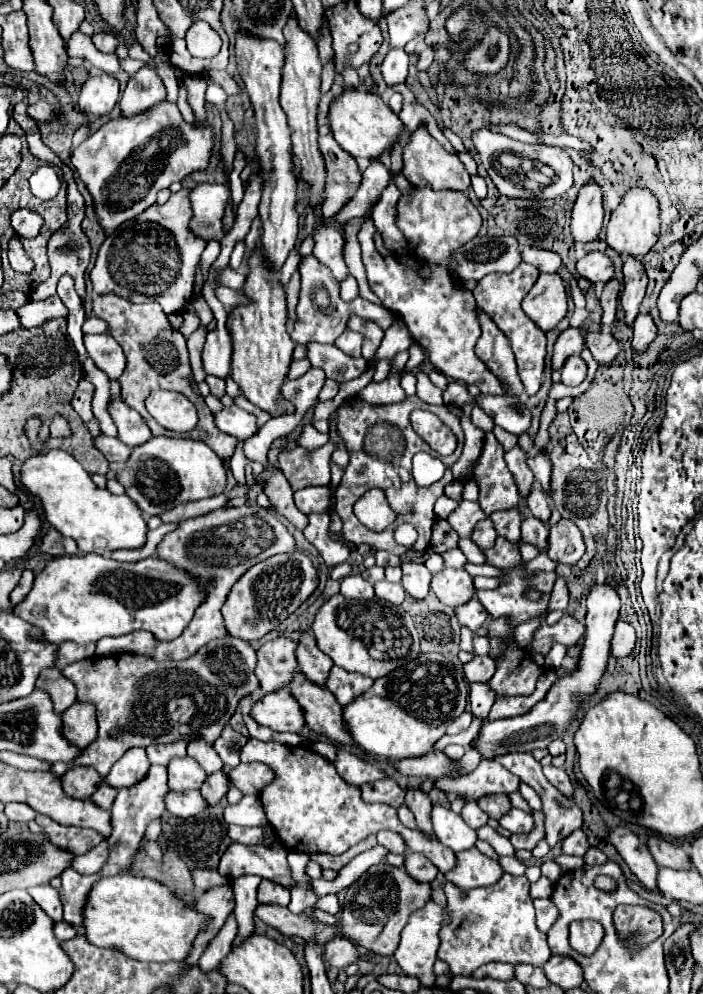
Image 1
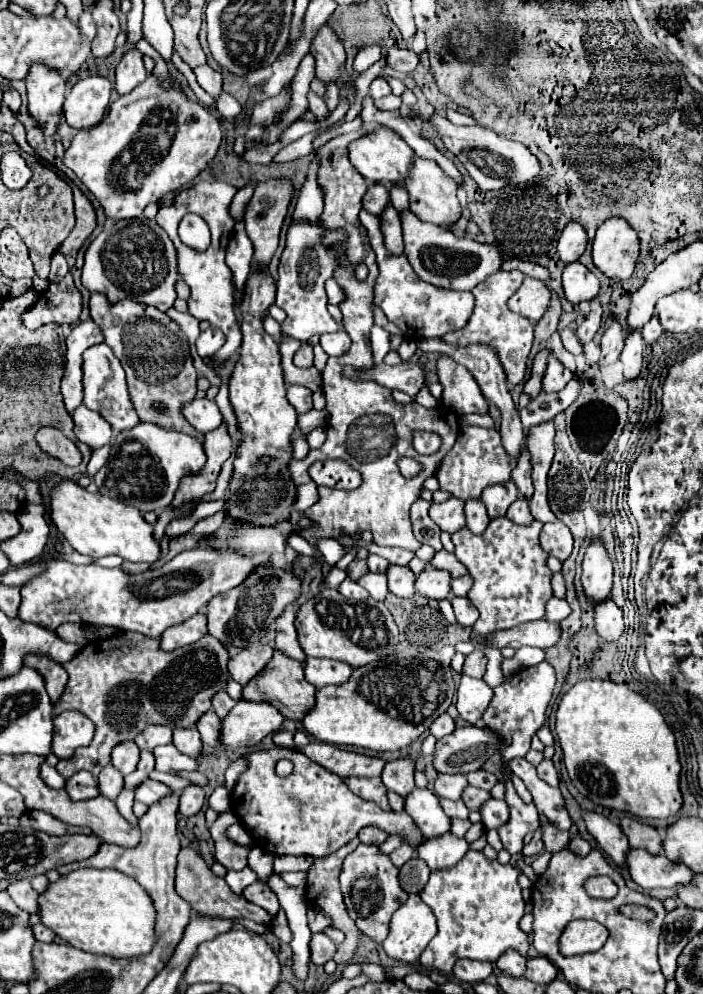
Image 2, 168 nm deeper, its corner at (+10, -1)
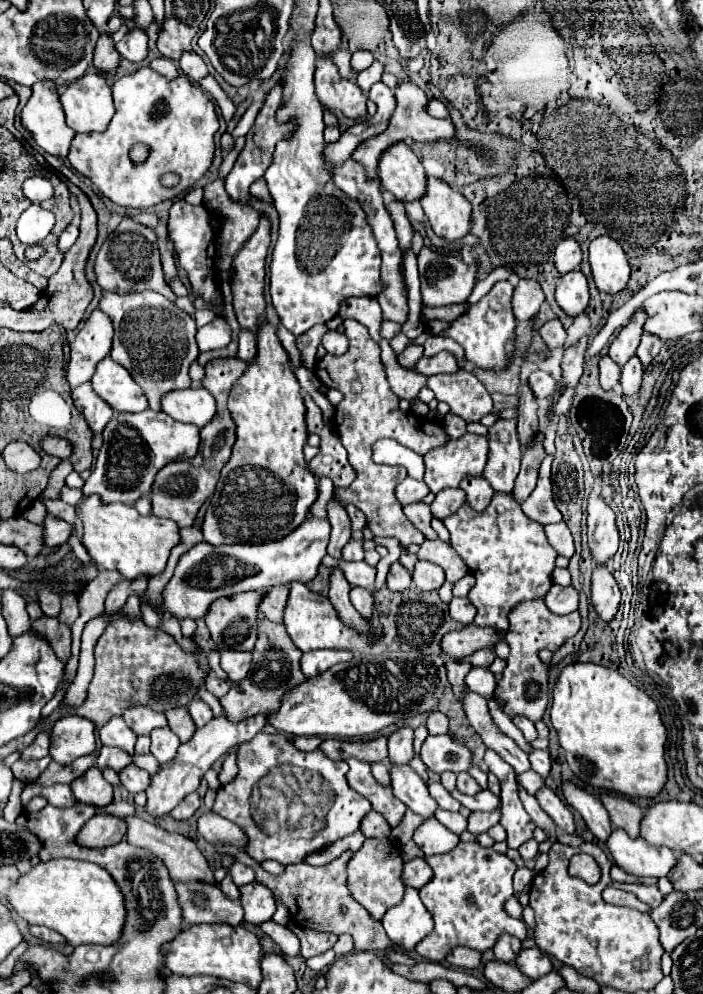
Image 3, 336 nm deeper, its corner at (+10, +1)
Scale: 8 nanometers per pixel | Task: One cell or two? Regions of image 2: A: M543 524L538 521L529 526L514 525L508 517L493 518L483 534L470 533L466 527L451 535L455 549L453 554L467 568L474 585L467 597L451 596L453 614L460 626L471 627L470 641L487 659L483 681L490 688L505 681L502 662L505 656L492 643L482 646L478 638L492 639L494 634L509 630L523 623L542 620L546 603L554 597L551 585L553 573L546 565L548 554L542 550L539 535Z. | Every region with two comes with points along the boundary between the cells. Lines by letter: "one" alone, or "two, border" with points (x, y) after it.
A: two, border (467, 596), (467, 599), (478, 612), (472, 627)

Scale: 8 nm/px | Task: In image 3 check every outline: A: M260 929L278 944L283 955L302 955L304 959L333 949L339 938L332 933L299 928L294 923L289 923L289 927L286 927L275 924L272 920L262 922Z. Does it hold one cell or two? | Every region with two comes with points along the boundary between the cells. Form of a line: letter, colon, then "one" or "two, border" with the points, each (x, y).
A: two, border (288, 928), (297, 938), (301, 954)

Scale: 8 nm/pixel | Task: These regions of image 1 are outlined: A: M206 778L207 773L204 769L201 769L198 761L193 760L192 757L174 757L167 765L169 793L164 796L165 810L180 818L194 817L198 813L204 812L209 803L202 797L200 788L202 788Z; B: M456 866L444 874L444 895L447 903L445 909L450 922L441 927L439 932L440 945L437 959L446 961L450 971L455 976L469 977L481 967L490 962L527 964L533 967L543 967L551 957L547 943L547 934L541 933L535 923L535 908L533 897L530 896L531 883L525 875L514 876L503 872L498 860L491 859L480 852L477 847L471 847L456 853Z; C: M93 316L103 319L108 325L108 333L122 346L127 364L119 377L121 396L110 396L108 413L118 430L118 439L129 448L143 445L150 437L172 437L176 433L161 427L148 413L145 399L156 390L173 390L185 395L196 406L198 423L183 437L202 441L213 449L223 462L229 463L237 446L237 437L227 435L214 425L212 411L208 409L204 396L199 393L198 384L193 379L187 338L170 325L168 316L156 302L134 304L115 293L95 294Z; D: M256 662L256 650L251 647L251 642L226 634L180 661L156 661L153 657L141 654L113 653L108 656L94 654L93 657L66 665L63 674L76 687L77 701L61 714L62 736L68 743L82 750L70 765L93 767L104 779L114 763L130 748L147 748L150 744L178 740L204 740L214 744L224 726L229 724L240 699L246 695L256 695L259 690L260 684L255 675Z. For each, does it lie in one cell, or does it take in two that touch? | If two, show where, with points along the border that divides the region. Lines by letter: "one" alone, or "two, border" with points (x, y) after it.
A: two, border (169, 790), (184, 790), (199, 790)
B: two, border (503, 872), (493, 884), (469, 888), (464, 894), (454, 883), (445, 880)
C: two, border (121, 396), (141, 416), (153, 435)
D: two, border (77, 700), (90, 702), (96, 710), (96, 737), (82, 750)

